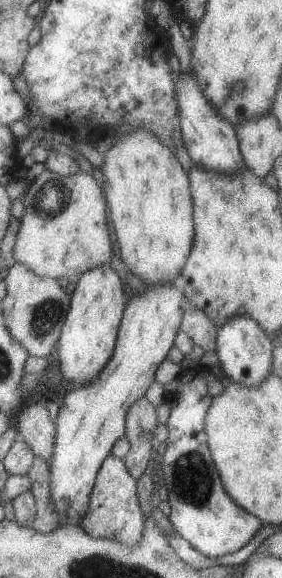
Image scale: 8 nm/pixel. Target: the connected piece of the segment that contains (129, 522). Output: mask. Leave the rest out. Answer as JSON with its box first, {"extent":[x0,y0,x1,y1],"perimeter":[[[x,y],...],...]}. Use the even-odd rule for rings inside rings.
{"extent":[79,454,147,545],"perimeter":[[[112,454],[108,455],[98,471],[86,514],[82,514],[79,525],[93,538],[117,541],[124,545],[141,542],[147,518],[140,506],[137,486],[137,480],[130,474],[124,461]]]}

